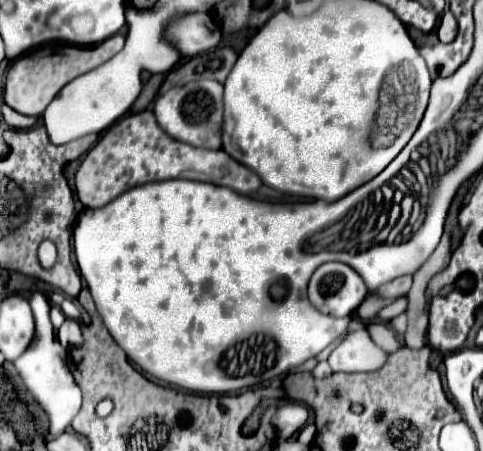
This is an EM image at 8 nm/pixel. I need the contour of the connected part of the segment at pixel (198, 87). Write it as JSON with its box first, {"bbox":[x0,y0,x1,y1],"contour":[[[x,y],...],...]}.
{"bbox":[154,80,224,150],"contour":[[[196,80],[184,86],[170,88],[154,104],[158,124],[162,124],[162,130],[170,134],[174,140],[208,150],[222,148],[222,112],[224,112],[222,88],[224,86],[214,80]]]}

